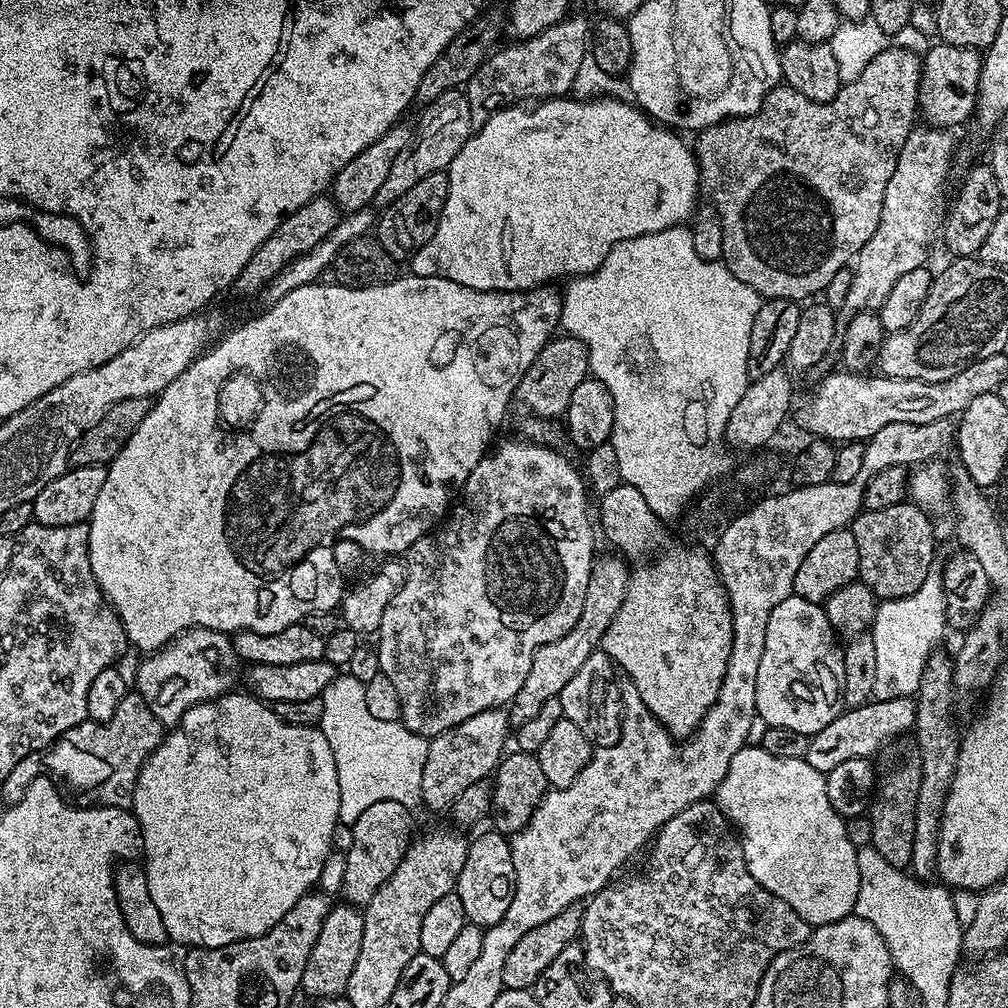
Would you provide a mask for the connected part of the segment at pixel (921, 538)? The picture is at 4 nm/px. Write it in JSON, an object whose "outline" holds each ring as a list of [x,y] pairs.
{"outline":[[[901,502],[894,506],[886,506],[882,510],[864,510],[852,521],[850,527],[854,534],[854,542],[858,542],[859,583],[875,594],[877,601],[906,598],[906,594],[914,594],[918,586],[933,571],[932,559],[936,556],[936,536],[932,533],[929,515],[911,502]]]}

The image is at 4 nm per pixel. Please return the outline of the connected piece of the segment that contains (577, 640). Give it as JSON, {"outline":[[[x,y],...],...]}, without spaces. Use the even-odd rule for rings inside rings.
{"outline":[[[620,554],[612,555],[616,556],[604,556],[601,560],[599,557],[593,563],[590,586],[586,590],[586,602],[582,602],[582,614],[576,625],[566,634],[562,634],[562,638],[542,646],[534,654],[534,662],[530,662],[530,674],[526,674],[522,690],[518,690],[510,705],[510,719],[513,725],[519,726],[522,722],[534,718],[534,714],[538,714],[544,703],[559,696],[562,686],[566,686],[566,682],[570,682],[574,674],[578,674],[582,662],[586,662],[586,658],[590,658],[590,654],[600,648],[600,639],[606,634],[606,626],[610,626],[614,614],[618,614],[618,608],[622,606],[630,575],[625,557]]]}

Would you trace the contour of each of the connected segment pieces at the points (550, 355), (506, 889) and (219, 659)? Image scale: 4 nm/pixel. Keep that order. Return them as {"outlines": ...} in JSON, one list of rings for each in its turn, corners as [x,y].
{"outlines":[[[[567,334],[557,335],[549,340],[547,346],[534,358],[530,370],[516,388],[515,399],[521,400],[536,418],[563,417],[570,406],[570,394],[574,394],[578,382],[589,379],[588,351],[578,338]]],[[[487,831],[469,843],[466,866],[462,866],[462,874],[458,874],[455,891],[458,898],[462,898],[462,910],[466,910],[468,923],[476,924],[482,929],[502,922],[516,889],[514,858],[509,837],[503,832]]],[[[192,628],[183,632],[181,636],[175,636],[165,648],[157,652],[149,652],[143,657],[144,660],[136,668],[136,680],[134,676],[134,688],[140,697],[154,710],[154,718],[158,718],[165,726],[179,724],[188,708],[195,704],[204,704],[207,700],[217,700],[225,692],[233,691],[236,680],[236,664],[238,657],[232,648],[232,642],[227,632],[210,630],[209,628]]]]}

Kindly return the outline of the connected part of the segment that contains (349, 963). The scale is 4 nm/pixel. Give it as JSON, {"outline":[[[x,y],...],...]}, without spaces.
{"outline":[[[347,902],[339,903],[329,907],[322,922],[322,930],[318,930],[318,942],[314,942],[306,970],[302,970],[300,988],[308,998],[344,996],[348,990],[350,974],[354,971],[354,962],[358,962],[358,950],[362,950],[363,911]]]}

